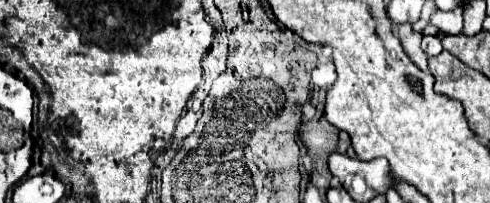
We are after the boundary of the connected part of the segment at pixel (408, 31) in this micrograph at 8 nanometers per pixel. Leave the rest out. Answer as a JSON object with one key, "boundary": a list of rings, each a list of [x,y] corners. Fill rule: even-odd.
{"boundary":[[[400,24],[398,30],[396,30],[396,36],[400,38],[406,54],[410,56],[410,60],[420,68],[420,70],[428,70],[428,56],[422,52],[420,48],[420,38],[422,34],[420,32],[414,32],[410,24]]]}

